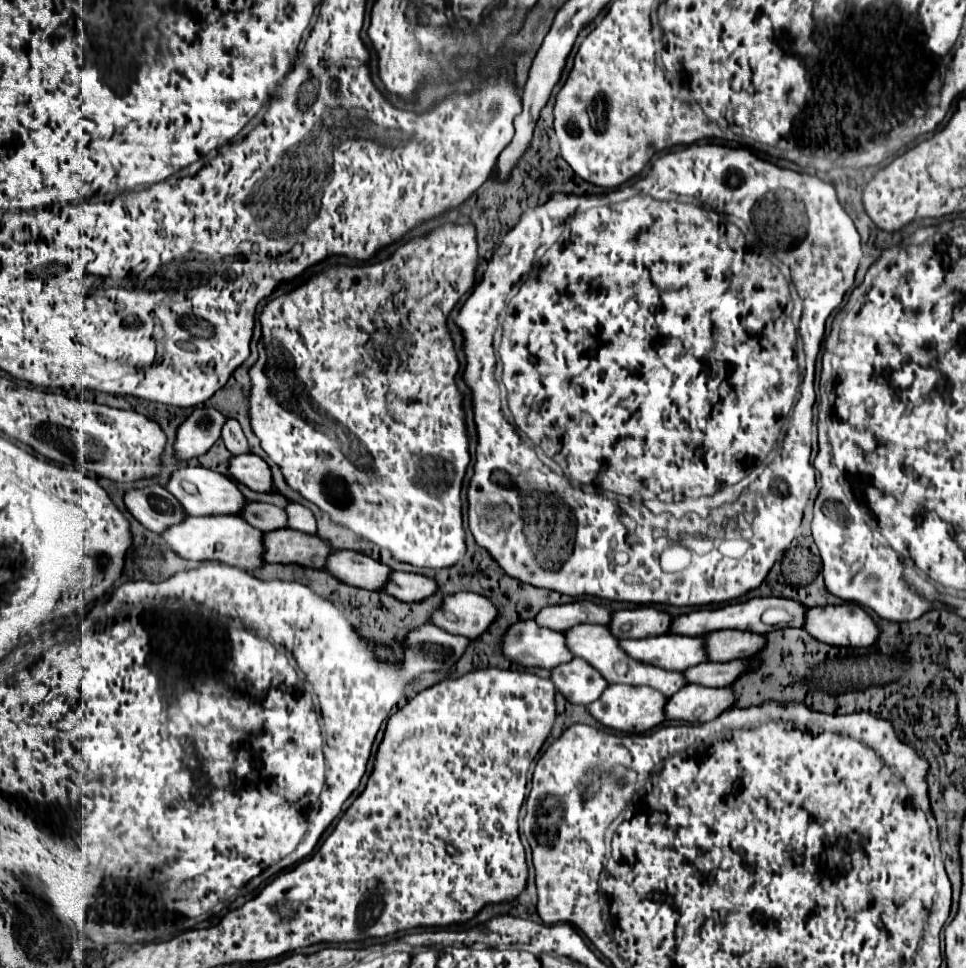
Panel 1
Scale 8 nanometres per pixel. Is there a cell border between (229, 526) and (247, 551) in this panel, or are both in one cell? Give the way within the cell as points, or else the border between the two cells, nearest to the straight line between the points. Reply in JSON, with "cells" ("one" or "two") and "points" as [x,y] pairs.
{"cells":"one","points":[[234,542]]}

